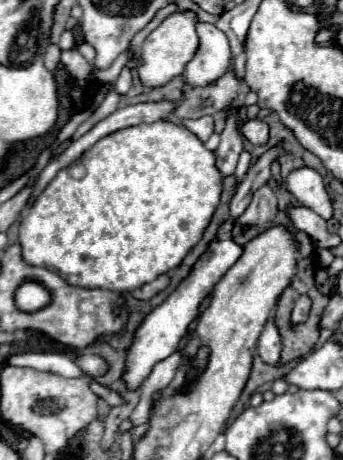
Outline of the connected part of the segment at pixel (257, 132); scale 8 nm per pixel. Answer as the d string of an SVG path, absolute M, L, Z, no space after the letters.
M250 119L248 123L244 123L242 133L252 145L266 145L268 141L268 125L260 119Z

